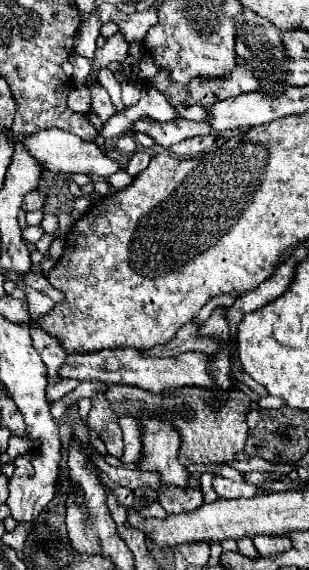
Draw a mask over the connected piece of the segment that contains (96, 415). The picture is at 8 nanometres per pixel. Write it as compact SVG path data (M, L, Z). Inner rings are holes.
M103 385L97 391L97 395L91 399L93 405L91 405L91 411L89 411L89 417L87 417L87 425L105 443L107 453L121 459L123 457L123 437L121 437L121 429L117 425L117 415L105 399L105 389L107 387Z

